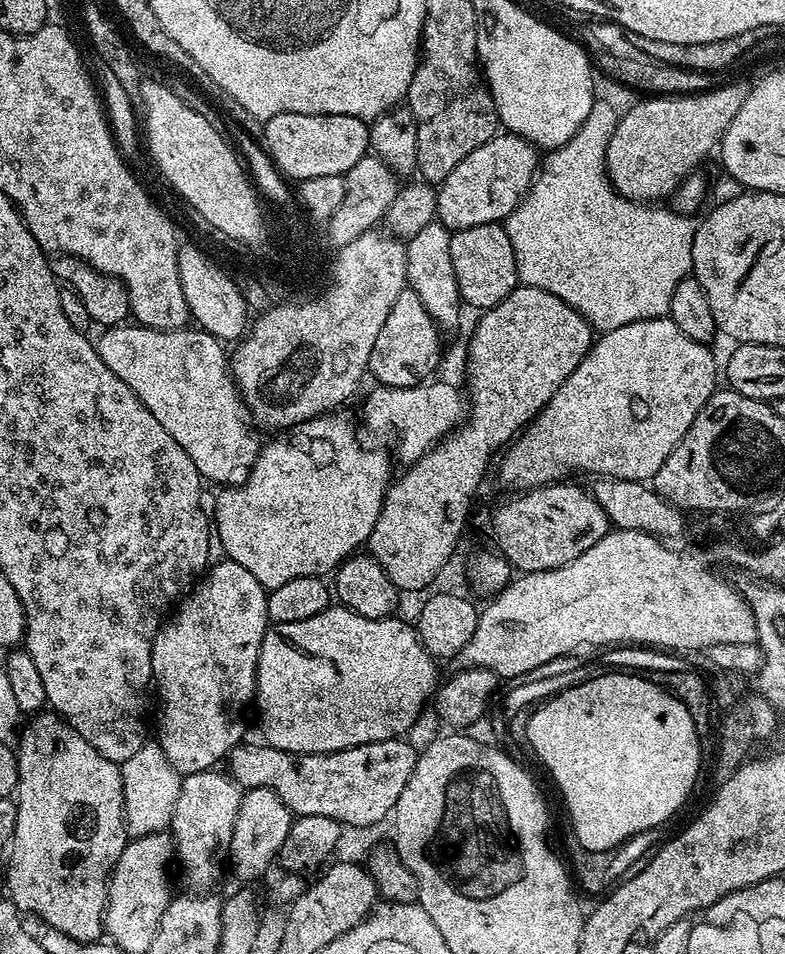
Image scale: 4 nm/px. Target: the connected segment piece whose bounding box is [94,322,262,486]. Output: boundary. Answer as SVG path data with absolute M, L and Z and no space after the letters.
M125 322L101 332L94 340L98 358L134 390L146 410L162 422L166 434L190 454L190 462L194 462L201 477L219 486L244 484L258 458L262 439L232 378L225 345L196 326L145 328Z

